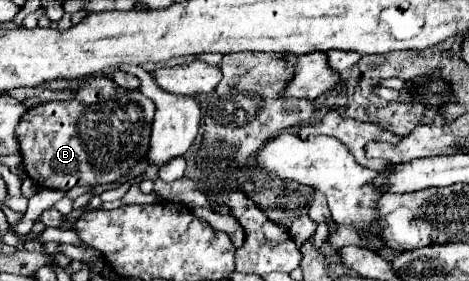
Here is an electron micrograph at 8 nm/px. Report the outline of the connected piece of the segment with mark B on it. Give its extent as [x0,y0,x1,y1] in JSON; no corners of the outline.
[16,75,154,191]

